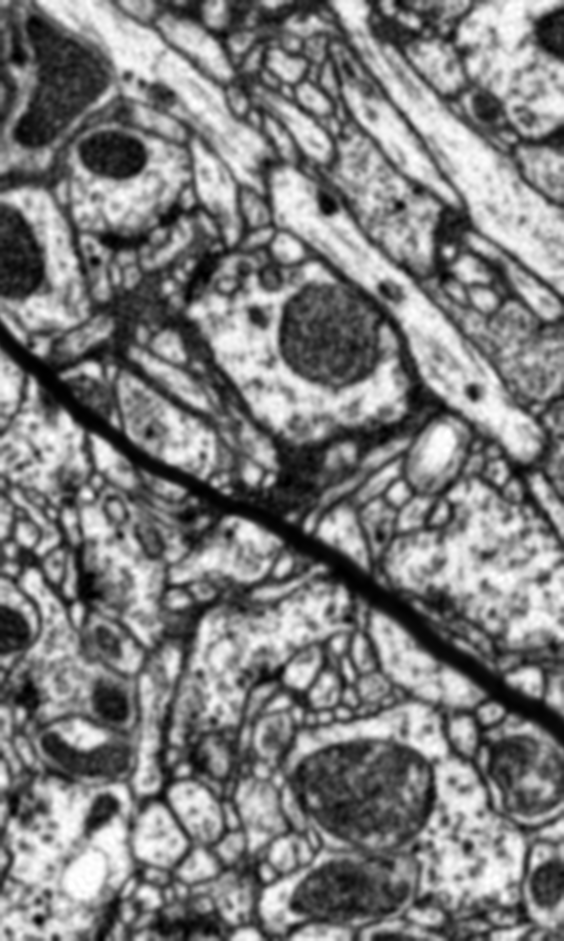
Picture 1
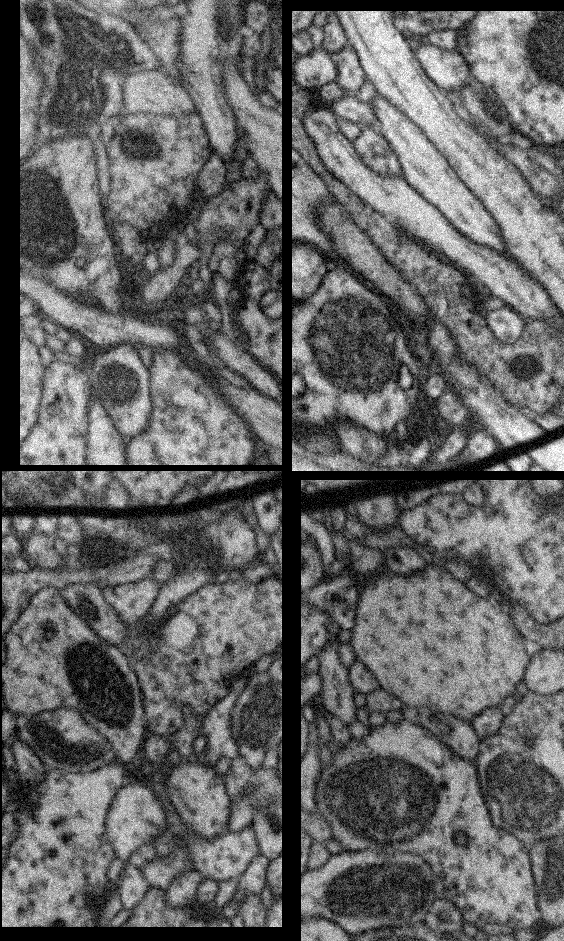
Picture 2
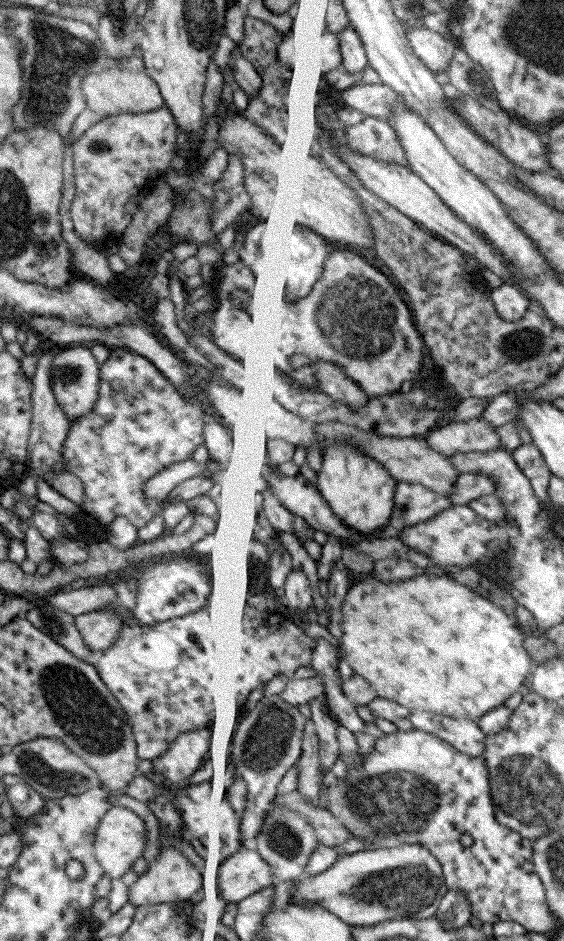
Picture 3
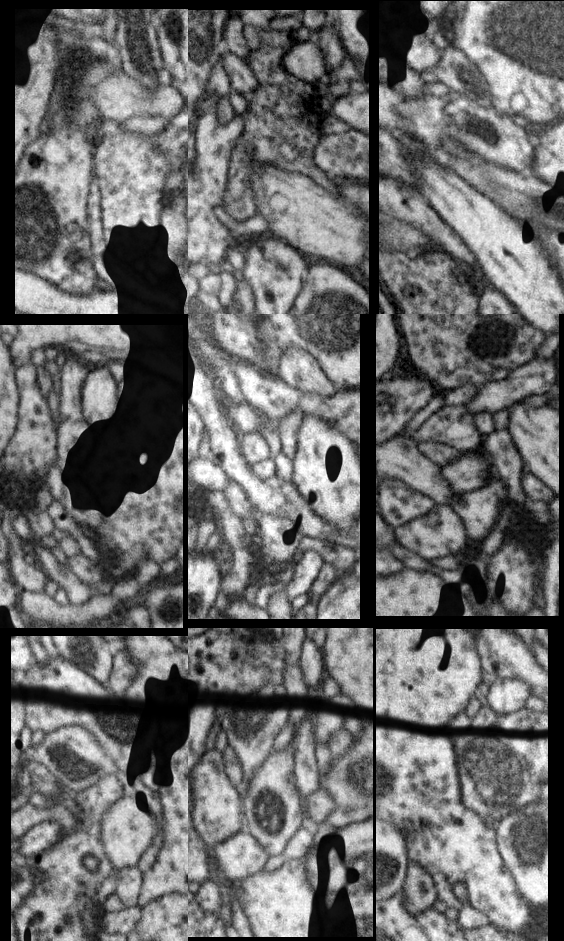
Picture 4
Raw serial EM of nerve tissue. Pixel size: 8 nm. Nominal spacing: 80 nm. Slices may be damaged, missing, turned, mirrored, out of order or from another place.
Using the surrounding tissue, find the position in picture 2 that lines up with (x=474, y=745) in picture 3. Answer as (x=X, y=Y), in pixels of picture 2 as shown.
(x=469, y=742)

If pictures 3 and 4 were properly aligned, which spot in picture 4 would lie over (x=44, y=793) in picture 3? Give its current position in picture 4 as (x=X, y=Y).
(x=67, y=781)

